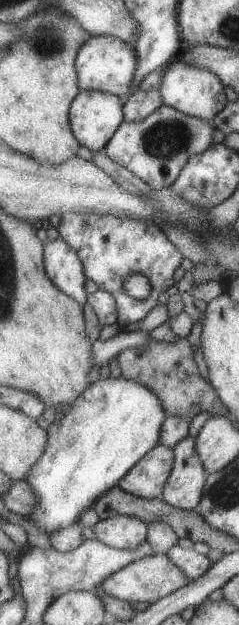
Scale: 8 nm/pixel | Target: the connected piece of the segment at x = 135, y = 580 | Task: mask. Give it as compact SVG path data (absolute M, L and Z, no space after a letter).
M154 554L145 557L140 561L135 561L130 565L120 569L114 575L108 575L100 585L98 585L97 593L110 593L118 599L126 601L140 602L147 601L150 604L158 603L165 597L172 595L174 592L190 585L190 577L186 575L186 571L182 571L179 565L176 565L168 554Z

